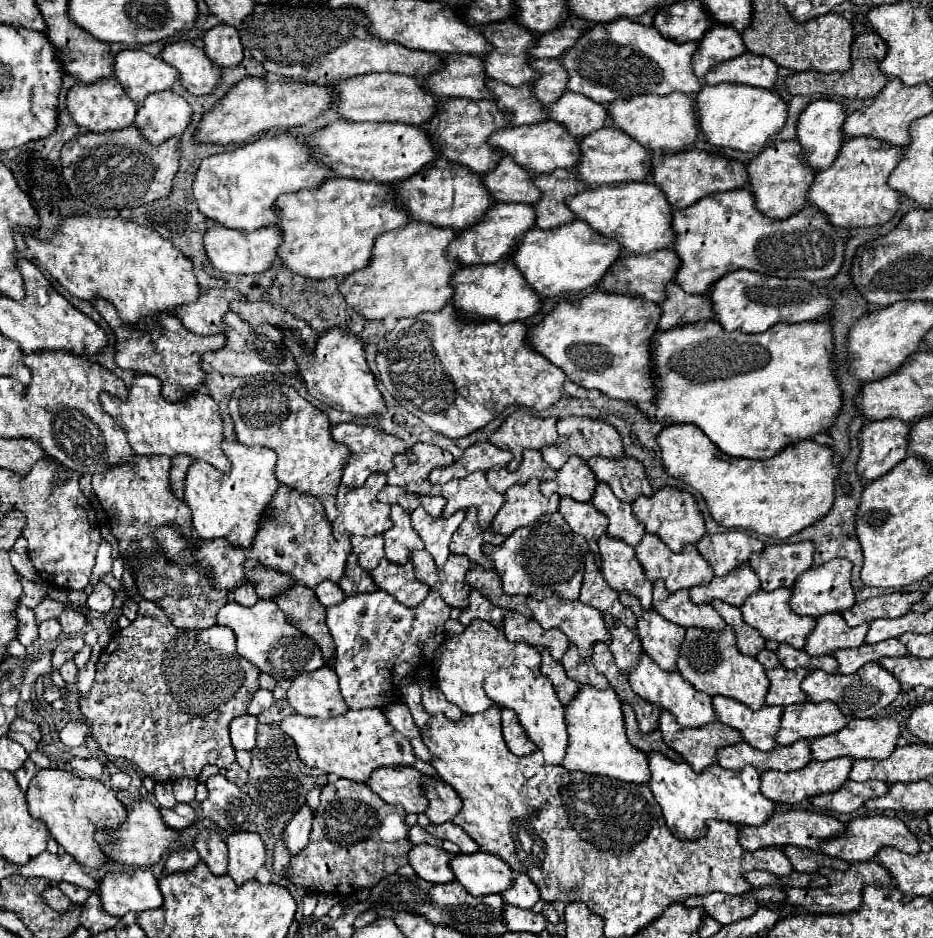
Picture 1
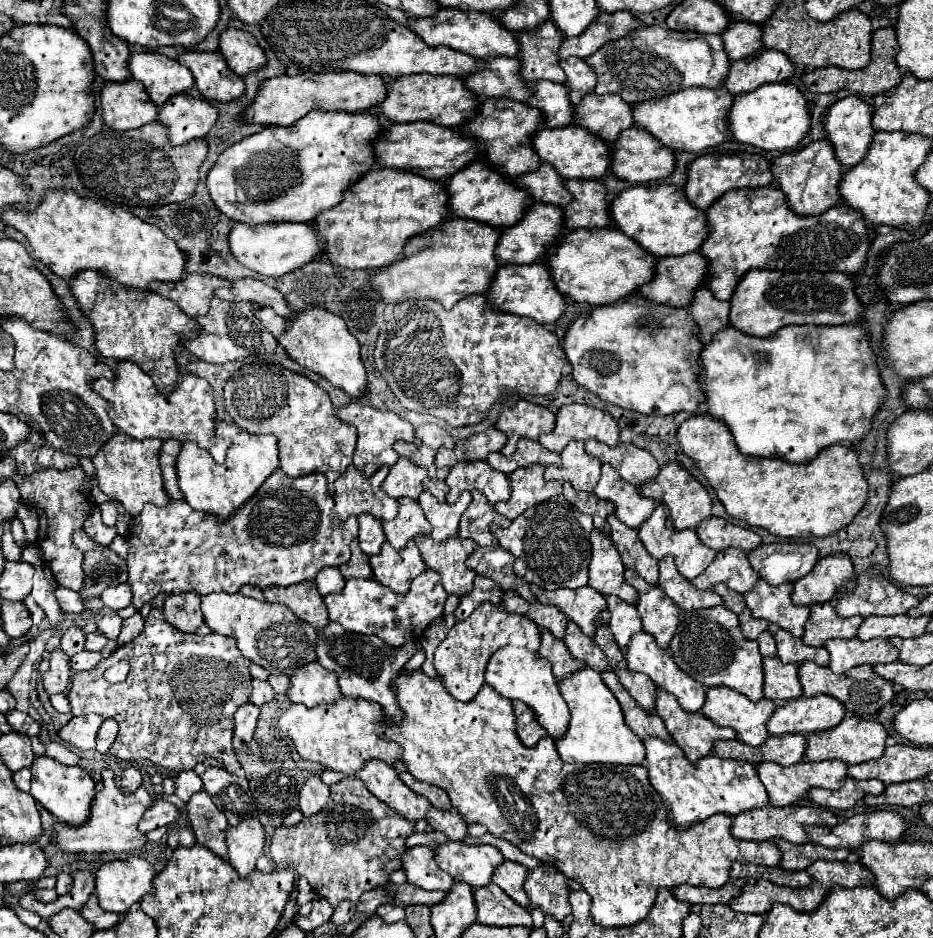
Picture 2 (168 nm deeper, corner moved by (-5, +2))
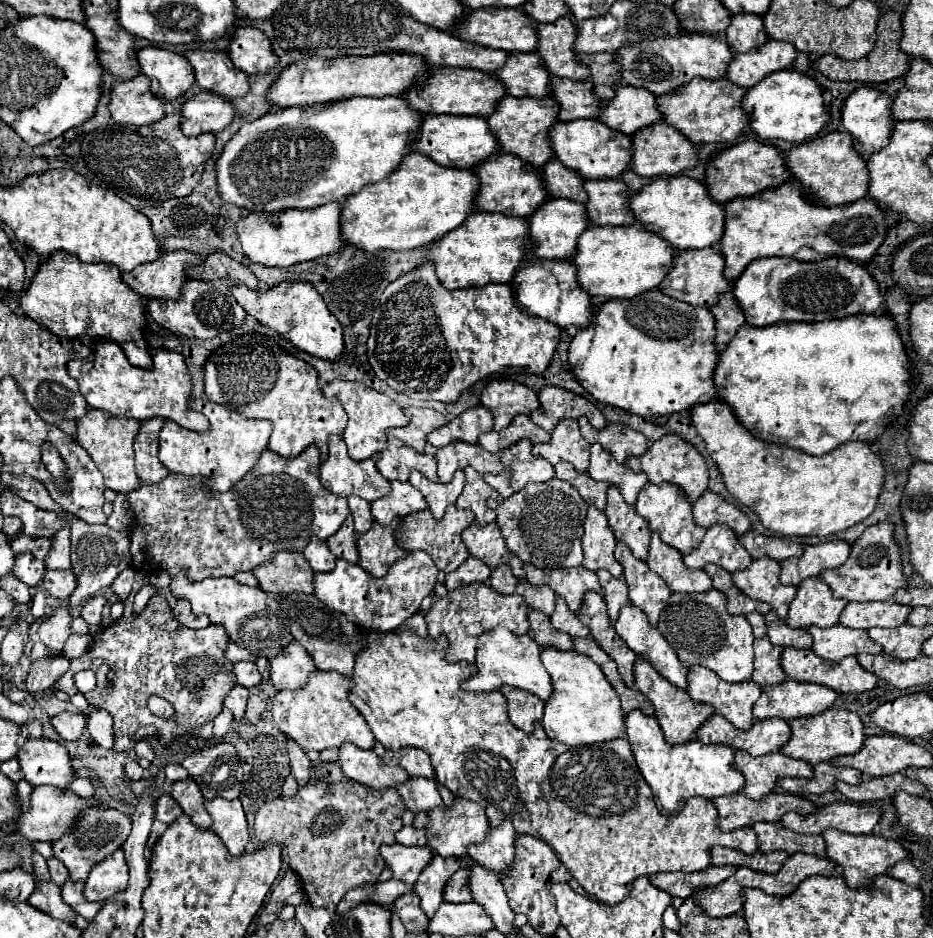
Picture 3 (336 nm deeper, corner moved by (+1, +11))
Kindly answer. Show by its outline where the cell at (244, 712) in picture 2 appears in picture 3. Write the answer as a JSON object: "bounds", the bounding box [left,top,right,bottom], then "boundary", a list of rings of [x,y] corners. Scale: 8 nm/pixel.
{"bounds":[225,686,249,720],"boundary":[[[235,686],[225,698],[225,708],[229,708],[233,712],[235,720],[243,720],[247,700],[249,700],[249,690],[243,686]]]}

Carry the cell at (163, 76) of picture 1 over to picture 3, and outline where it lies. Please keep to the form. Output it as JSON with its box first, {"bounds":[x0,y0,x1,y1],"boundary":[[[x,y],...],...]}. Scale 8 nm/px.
{"bounds":[137,46,195,100],"boundary":[[[145,46],[137,52],[137,62],[141,72],[151,80],[151,92],[157,98],[175,100],[195,82],[193,68],[181,54]]]}

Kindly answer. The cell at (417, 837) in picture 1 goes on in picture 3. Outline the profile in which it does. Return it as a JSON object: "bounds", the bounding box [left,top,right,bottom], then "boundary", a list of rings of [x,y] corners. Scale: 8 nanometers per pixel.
{"bounds":[395,826,427,846],"boundary":[[[405,826],[395,834],[395,840],[399,844],[407,844],[407,846],[425,846],[427,838],[425,838],[425,830],[423,828],[415,828],[415,826]]]}

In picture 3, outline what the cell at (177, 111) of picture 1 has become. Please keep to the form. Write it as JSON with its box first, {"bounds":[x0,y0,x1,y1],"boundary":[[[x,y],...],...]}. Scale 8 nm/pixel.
{"bounds":[181,92,233,136],"boundary":[[[199,92],[181,106],[181,130],[185,136],[203,132],[219,132],[233,120],[233,106],[229,100],[213,94]]]}

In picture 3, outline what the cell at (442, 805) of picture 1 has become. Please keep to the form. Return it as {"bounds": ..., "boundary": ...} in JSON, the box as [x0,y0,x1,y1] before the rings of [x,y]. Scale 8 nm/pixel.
{"bounds":[383,748,435,778],"boundary":[[[405,748],[403,752],[387,750],[383,756],[383,762],[405,768],[409,772],[409,776],[421,776],[421,778],[433,778],[435,776],[429,756],[425,752],[421,752],[419,748]]]}

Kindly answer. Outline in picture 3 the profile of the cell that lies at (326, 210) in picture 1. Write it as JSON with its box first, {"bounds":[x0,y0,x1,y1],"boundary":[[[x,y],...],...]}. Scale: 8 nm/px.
{"bounds":[339,152,479,252],"boundary":[[[411,152],[389,176],[345,198],[339,220],[343,242],[363,252],[427,246],[463,224],[473,210],[477,186],[479,182],[471,170],[445,168],[423,154]]]}

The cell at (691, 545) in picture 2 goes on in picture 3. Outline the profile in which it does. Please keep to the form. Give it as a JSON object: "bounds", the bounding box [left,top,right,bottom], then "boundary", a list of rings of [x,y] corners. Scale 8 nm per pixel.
{"bounds":[635,482,705,554],"boundary":[[[669,482],[645,484],[645,488],[639,492],[639,498],[635,502],[635,510],[647,520],[651,532],[657,532],[665,544],[677,548],[681,554],[689,554],[691,548],[697,548],[697,544],[705,536],[705,528],[699,528],[693,520],[689,500],[683,496],[681,490],[677,490],[675,484]]]}

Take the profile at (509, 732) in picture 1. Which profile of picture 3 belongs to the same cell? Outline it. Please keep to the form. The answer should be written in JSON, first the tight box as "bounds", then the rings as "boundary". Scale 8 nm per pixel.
{"bounds":[501,686,545,732],"boundary":[[[503,686],[501,688],[503,696],[507,698],[507,706],[509,706],[509,720],[521,728],[523,732],[533,732],[535,722],[541,720],[543,716],[543,706],[545,702],[537,696],[533,696],[531,692],[525,690],[517,690],[513,686]]]}

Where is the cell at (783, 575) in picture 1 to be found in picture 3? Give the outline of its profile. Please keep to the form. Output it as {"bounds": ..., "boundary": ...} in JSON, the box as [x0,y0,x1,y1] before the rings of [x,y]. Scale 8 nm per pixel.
{"bounds":[739,530,803,562],"boundary":[[[749,530],[747,534],[739,536],[739,542],[745,546],[745,550],[753,556],[753,558],[773,558],[777,562],[783,562],[787,558],[793,556],[801,556],[803,554],[803,544],[789,540],[789,538],[777,538],[777,536],[765,536],[759,534],[755,530]]]}

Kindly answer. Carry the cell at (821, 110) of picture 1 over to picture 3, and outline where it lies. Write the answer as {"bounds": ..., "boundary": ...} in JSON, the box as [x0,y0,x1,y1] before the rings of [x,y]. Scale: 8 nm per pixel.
{"bounds":[841,88,893,158],"boundary":[[[857,88],[843,102],[841,128],[851,134],[853,148],[863,158],[869,158],[873,152],[877,152],[883,146],[887,146],[889,134],[891,134],[891,126],[893,126],[891,102],[893,102],[891,94],[885,94],[885,92],[879,92],[879,90],[873,90],[873,88]]]}

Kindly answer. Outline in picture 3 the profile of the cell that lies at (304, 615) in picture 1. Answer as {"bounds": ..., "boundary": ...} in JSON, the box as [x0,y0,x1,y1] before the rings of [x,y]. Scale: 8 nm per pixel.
{"bounds":[253,552,313,596],"boundary":[[[277,552],[273,558],[253,570],[259,588],[273,596],[287,596],[293,592],[313,594],[313,570],[299,552]]]}

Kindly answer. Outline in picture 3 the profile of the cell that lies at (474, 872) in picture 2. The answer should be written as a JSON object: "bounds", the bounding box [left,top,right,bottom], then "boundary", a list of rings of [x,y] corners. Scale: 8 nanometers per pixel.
{"bounds":[425,798,491,864],"boundary":[[[457,798],[453,808],[445,808],[445,810],[435,808],[435,810],[431,810],[429,812],[429,822],[427,822],[425,830],[427,830],[427,846],[435,854],[439,854],[441,858],[453,856],[453,858],[463,860],[465,864],[469,864],[471,856],[469,856],[467,848],[471,844],[481,844],[481,840],[485,840],[485,836],[489,834],[491,826],[489,826],[487,816],[485,816],[485,812],[483,812],[481,806],[477,806],[477,804],[469,802],[469,800]]]}

